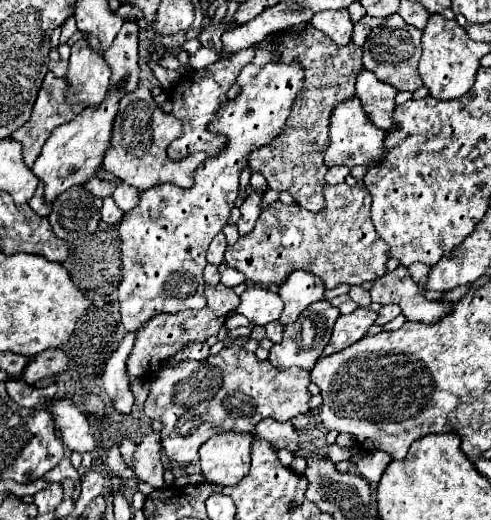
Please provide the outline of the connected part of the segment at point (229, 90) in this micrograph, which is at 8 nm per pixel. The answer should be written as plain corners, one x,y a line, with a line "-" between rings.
246,48
246,50
232,54
226,60
218,60
206,72
188,72
178,80
176,88
172,88
172,104
174,104
172,114
178,120
182,120
184,136
180,136
178,140
174,140
170,144
170,148
168,148
170,160
178,162
194,152
206,152
208,156
218,156
226,148
226,138
222,134
210,132
208,124
214,120
214,116
218,114
218,110
224,102
230,102
240,94
240,86
236,84
236,76
240,74
240,68
244,68
252,60
254,60
254,48

